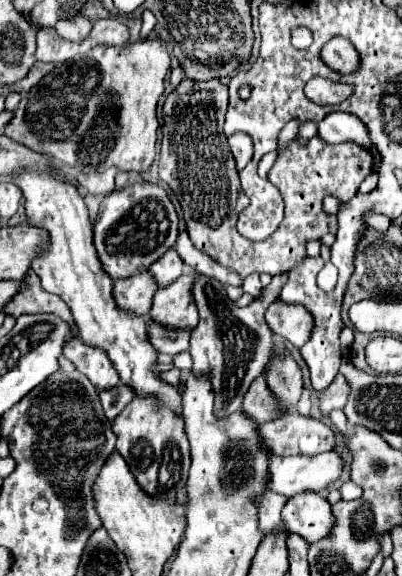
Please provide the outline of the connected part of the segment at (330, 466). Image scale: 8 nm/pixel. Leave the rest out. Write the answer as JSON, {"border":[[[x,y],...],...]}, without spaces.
{"border":[[[336,451],[320,453],[314,457],[276,457],[268,461],[270,485],[268,489],[286,497],[302,491],[322,491],[332,487],[342,477],[344,459]]]}

